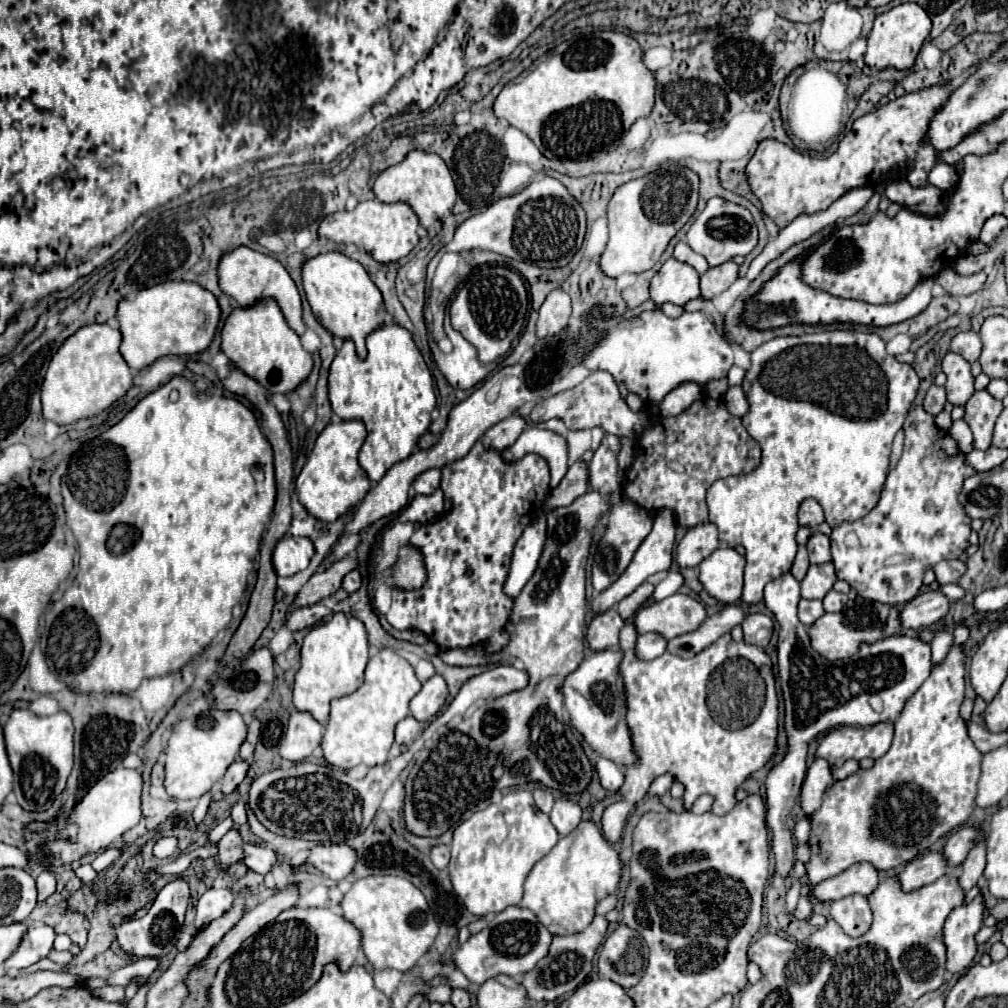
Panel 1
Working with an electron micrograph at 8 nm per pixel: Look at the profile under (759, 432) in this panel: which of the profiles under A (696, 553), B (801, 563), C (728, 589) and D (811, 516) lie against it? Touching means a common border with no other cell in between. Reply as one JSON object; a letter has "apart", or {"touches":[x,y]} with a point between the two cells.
{"A":{"touches":[717,530]},"B":{"touches":[794,558]},"C":{"touches":[743,578]},"D":{"touches":[816,501]}}

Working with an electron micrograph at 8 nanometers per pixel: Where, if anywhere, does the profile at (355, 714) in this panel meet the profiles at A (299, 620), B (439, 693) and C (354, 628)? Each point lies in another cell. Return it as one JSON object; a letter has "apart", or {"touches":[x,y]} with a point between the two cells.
{"A":"apart","B":{"touches":[410,700]},"C":{"touches":[347,693]}}

